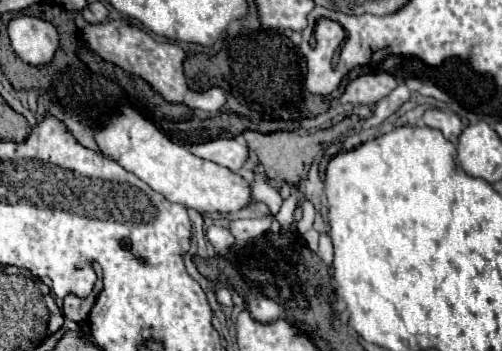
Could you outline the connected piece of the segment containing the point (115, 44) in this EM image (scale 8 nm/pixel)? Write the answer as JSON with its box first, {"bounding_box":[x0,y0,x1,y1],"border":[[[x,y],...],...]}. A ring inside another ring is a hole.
{"bounding_box":[80,19,226,111],"border":[[[120,19],[120,21],[104,21],[104,23],[96,23],[96,25],[86,25],[84,29],[80,29],[86,45],[90,51],[98,53],[104,61],[110,61],[114,65],[118,65],[120,69],[142,77],[144,81],[148,81],[152,85],[152,89],[156,93],[160,93],[166,101],[170,103],[184,103],[190,109],[204,109],[204,111],[218,111],[224,103],[226,103],[226,91],[220,87],[214,87],[206,93],[194,93],[188,89],[186,85],[186,77],[184,77],[184,51],[170,41],[156,41],[152,39],[146,31],[138,29],[136,25],[130,25],[128,21]]]}

